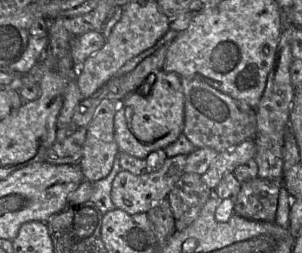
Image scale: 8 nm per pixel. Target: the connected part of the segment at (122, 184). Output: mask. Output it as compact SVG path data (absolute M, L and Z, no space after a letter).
M187 155L167 157L160 169L143 175L121 170L112 182L115 208L128 214L147 213L169 192L184 173Z

